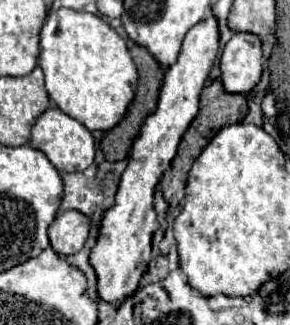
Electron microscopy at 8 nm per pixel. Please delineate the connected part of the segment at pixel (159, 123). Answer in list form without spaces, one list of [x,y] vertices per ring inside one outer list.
[[[213,16],[199,22],[187,32],[177,62],[169,66],[165,72],[157,108],[151,116],[147,116],[139,136],[131,146],[129,164],[121,176],[119,190],[115,194],[115,204],[103,214],[99,236],[89,256],[89,264],[97,276],[97,294],[101,300],[109,304],[119,306],[131,294],[135,294],[141,278],[149,268],[153,250],[151,240],[153,234],[159,230],[159,220],[153,208],[155,188],[163,172],[171,166],[177,146],[183,134],[187,132],[191,120],[199,112],[199,94],[211,72],[217,48],[219,48],[219,32],[217,32],[217,20]]]

